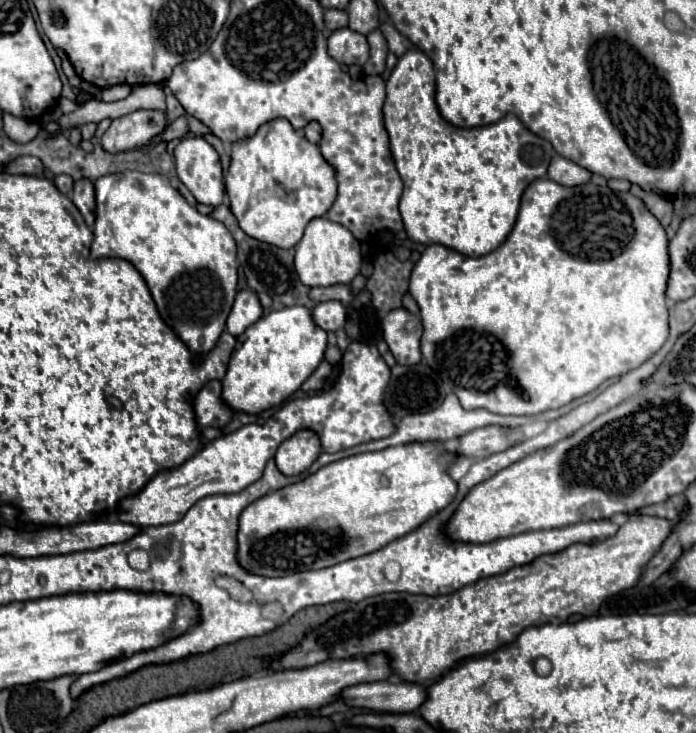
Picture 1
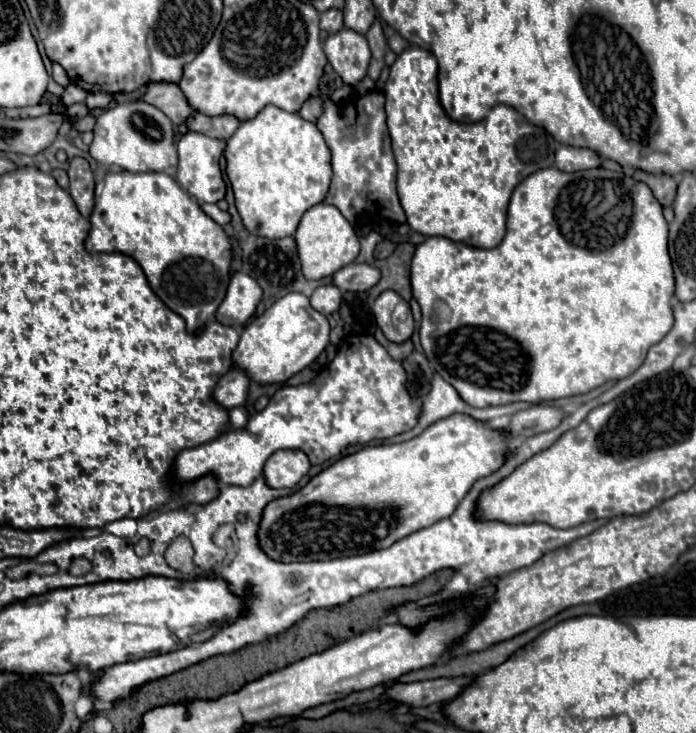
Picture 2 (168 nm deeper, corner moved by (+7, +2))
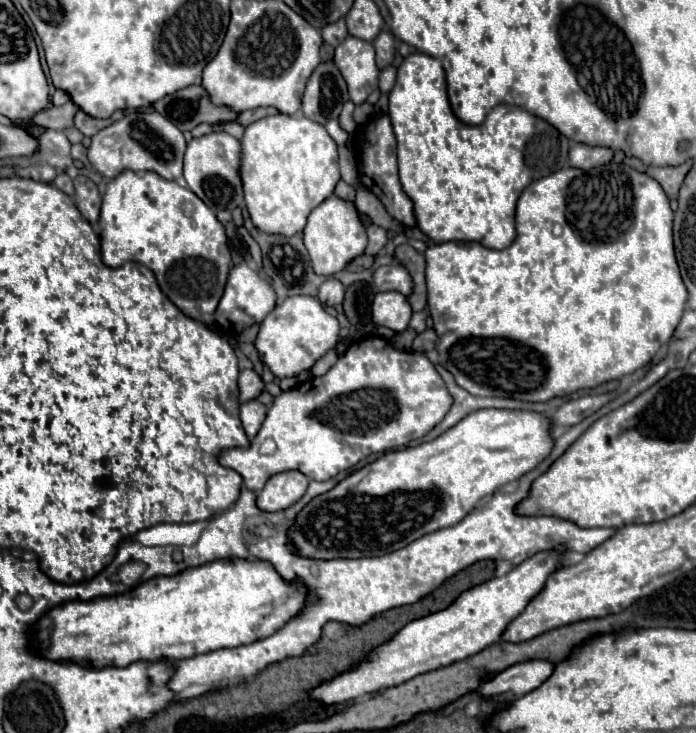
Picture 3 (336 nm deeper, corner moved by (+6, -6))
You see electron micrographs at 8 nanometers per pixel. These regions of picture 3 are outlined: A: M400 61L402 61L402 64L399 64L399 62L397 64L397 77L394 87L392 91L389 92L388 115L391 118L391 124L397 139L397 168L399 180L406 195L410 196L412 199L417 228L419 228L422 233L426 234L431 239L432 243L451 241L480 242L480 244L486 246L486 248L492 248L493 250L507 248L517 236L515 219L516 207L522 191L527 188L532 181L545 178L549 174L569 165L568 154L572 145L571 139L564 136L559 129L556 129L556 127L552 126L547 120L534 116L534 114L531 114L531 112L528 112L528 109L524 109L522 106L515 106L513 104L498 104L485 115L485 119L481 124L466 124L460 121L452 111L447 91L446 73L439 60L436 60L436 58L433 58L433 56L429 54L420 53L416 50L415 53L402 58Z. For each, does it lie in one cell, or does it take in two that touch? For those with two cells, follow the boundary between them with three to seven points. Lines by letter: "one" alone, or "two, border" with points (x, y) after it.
A: one

